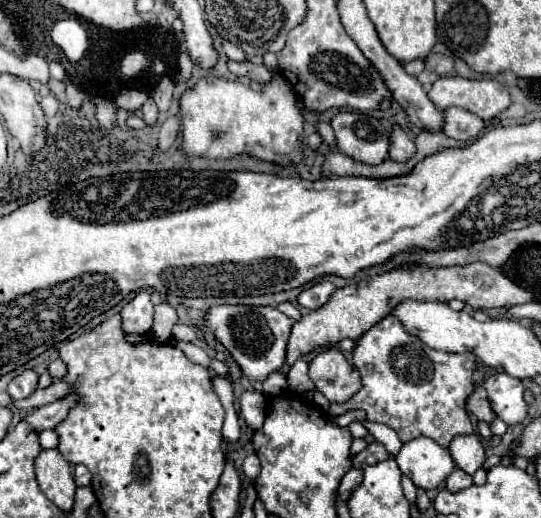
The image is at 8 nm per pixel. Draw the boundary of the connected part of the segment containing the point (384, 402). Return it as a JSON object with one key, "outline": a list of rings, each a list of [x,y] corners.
{"outline":[[[387,316],[355,342],[355,348],[351,352],[351,364],[355,366],[355,370],[359,370],[363,386],[351,400],[343,404],[331,404],[329,416],[337,418],[347,410],[363,410],[369,422],[379,422],[393,428],[401,442],[409,442],[417,436],[427,436],[439,442],[439,446],[443,448],[449,448],[451,438],[455,438],[455,434],[473,432],[471,418],[465,412],[465,400],[473,392],[471,376],[475,370],[475,354],[471,352],[449,354],[449,352],[433,350],[427,344],[423,344],[419,338],[407,334],[407,330],[403,330],[403,324],[395,316]]]}

